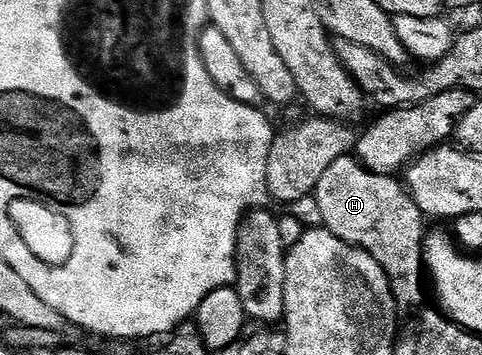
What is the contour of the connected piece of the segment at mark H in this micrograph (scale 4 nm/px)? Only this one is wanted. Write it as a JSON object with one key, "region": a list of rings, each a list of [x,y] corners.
{"region":[[[345,155],[321,175],[321,183],[317,183],[313,194],[313,202],[319,208],[322,228],[327,229],[346,245],[363,249],[379,264],[386,274],[387,283],[391,288],[391,300],[396,306],[419,305],[423,301],[423,285],[425,289],[425,266],[423,263],[423,242],[425,240],[425,218],[417,207],[415,200],[402,184],[395,182],[391,175],[377,175],[363,166],[358,159]]]}

